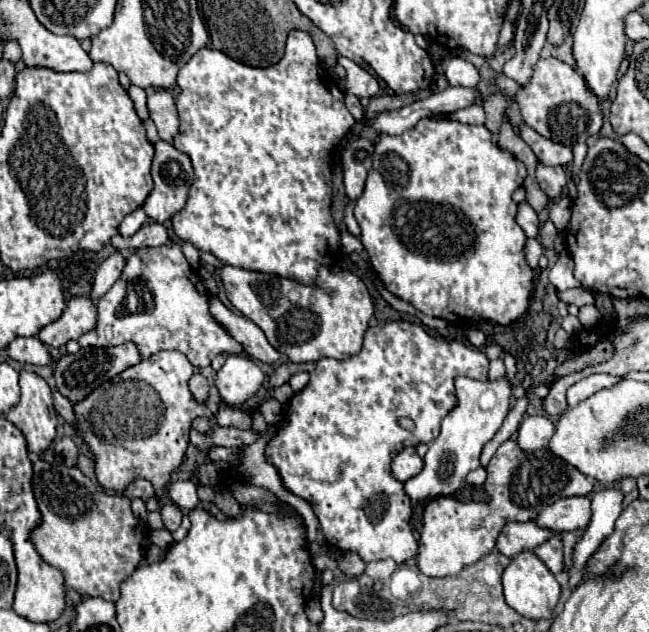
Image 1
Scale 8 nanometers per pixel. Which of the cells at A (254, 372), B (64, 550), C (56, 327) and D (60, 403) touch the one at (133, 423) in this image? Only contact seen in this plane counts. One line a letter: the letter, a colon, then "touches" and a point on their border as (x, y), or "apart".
A: touches (217, 388)
B: touches (107, 490)
C: apart
D: touches (73, 415)

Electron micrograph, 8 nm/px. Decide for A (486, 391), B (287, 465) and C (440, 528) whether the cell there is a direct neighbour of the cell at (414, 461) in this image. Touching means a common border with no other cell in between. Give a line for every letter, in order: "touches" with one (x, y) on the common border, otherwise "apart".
A: touches (416, 473)
B: touches (392, 461)
C: apart

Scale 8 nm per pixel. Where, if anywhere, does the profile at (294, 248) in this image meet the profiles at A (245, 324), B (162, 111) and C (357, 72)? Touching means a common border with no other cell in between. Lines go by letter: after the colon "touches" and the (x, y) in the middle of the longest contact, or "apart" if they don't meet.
A: apart
B: touches (178, 118)
C: touches (341, 88)

